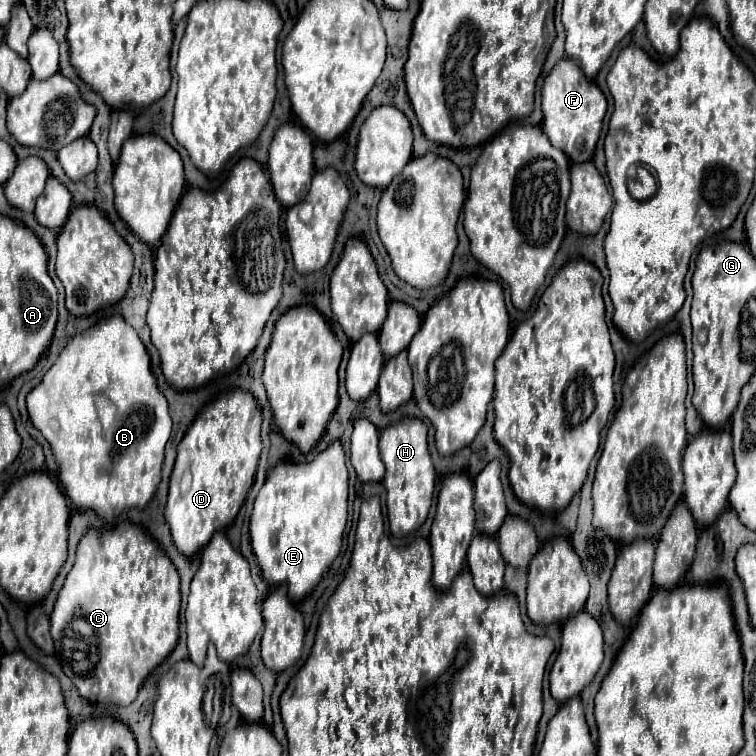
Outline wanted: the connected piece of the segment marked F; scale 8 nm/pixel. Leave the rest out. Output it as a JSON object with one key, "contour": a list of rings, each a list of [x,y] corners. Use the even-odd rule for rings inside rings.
{"contour":[[[562,57],[546,77],[542,87],[542,111],[542,129],[552,145],[564,151],[572,163],[592,161],[606,115],[606,97],[594,81],[584,77],[584,71],[576,61]]]}

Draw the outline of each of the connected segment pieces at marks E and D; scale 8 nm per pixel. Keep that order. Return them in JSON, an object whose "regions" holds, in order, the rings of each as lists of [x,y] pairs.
{"regions":[[[[338,441],[328,445],[328,449],[316,455],[316,459],[310,463],[280,461],[268,471],[268,479],[256,497],[254,511],[250,517],[252,551],[256,555],[264,581],[270,587],[284,585],[292,603],[306,597],[320,583],[322,575],[330,569],[330,565],[340,553],[348,515],[348,471],[344,461],[346,455]]],[[[234,389],[208,403],[180,441],[164,515],[174,545],[184,557],[200,553],[218,529],[232,525],[236,519],[254,483],[262,453],[260,425],[262,413],[256,399],[248,391]]]]}

